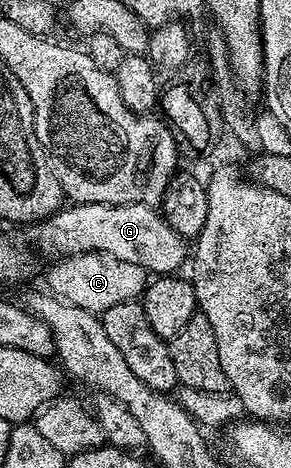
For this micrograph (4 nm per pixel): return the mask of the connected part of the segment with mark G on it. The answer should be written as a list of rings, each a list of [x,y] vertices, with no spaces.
[[[73,203],[49,216],[38,227],[41,228],[37,231],[37,243],[52,257],[101,251],[116,259],[131,261],[131,265],[144,267],[146,272],[157,277],[180,272],[181,262],[187,259],[186,240],[167,225],[160,210],[148,203]]]

